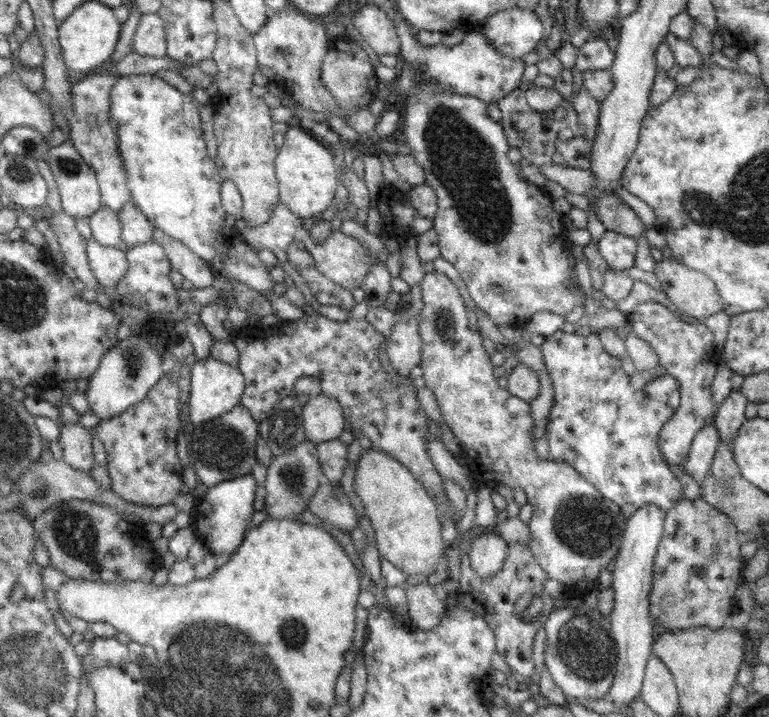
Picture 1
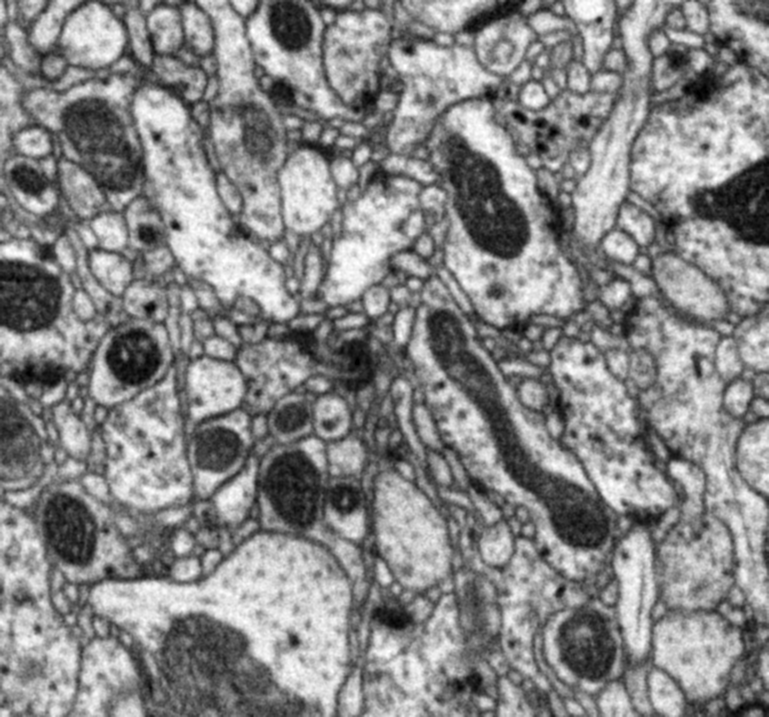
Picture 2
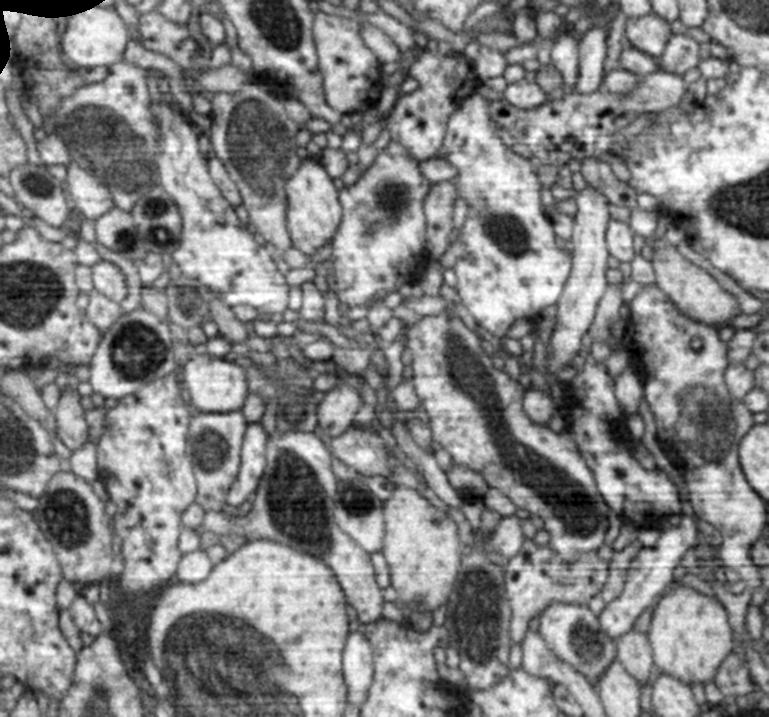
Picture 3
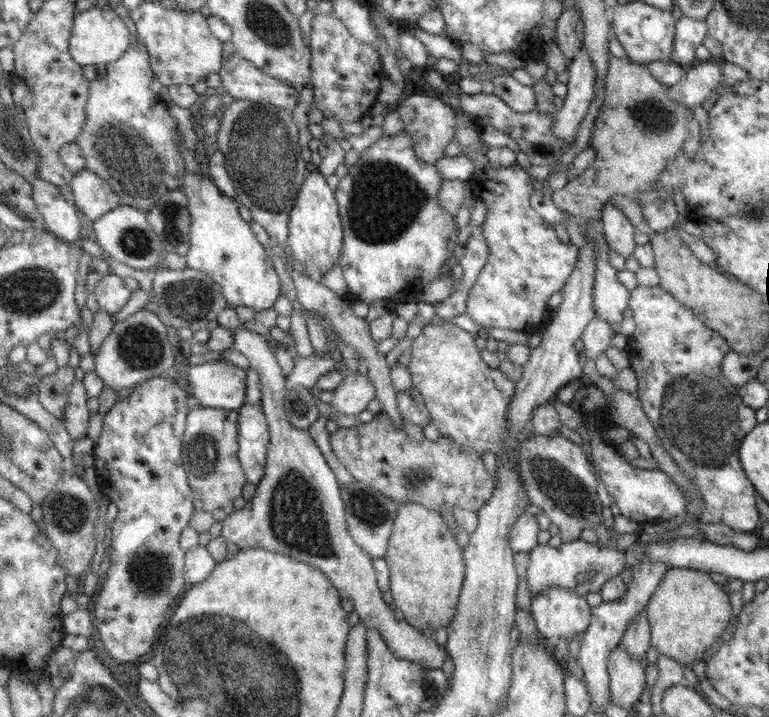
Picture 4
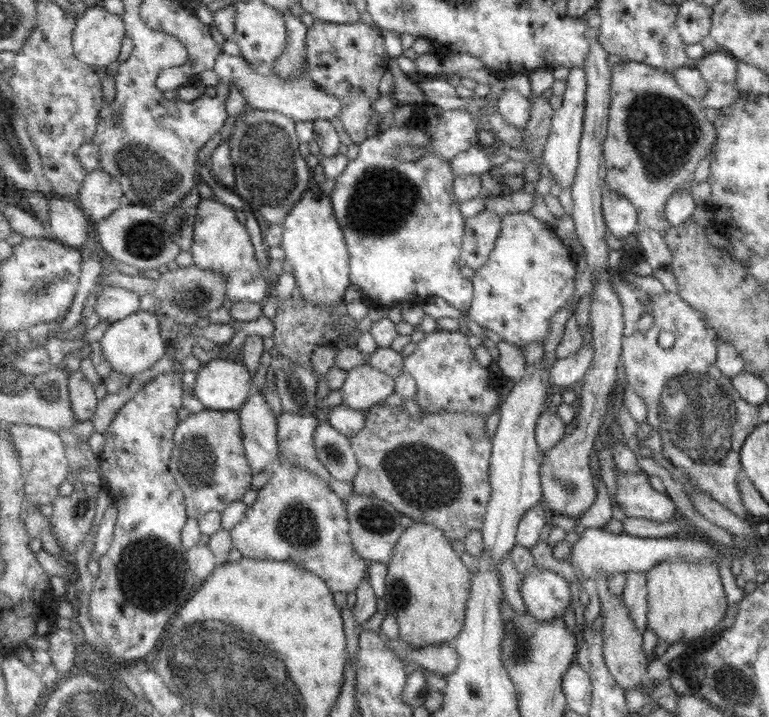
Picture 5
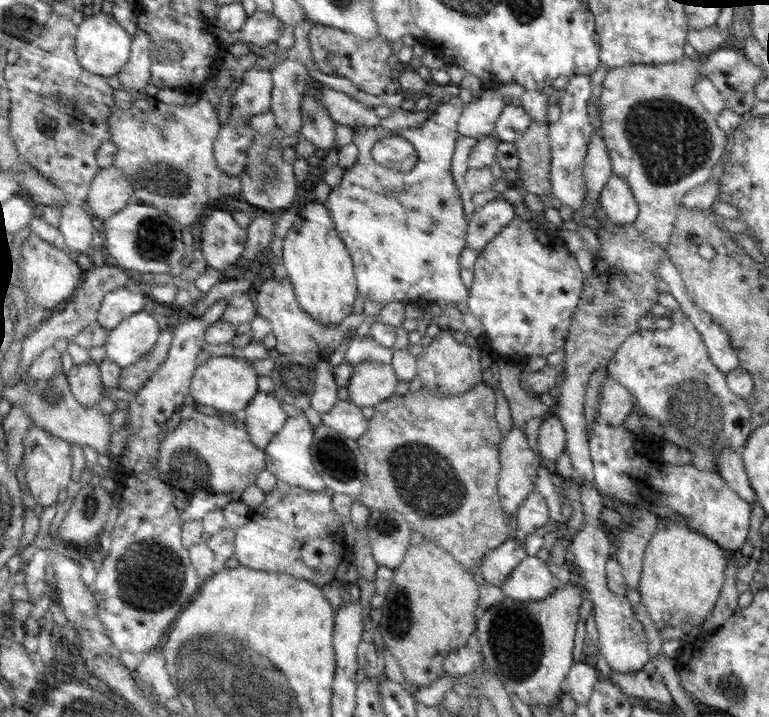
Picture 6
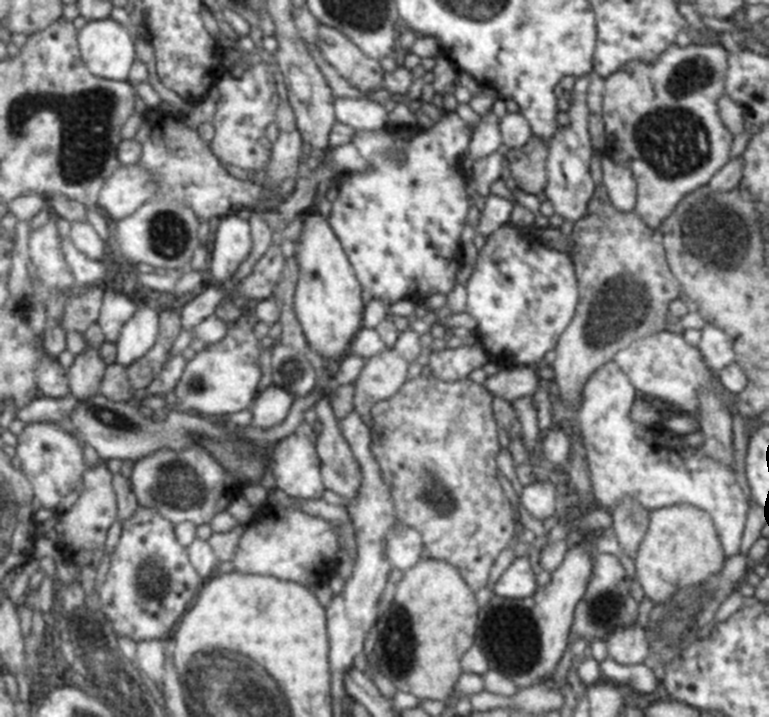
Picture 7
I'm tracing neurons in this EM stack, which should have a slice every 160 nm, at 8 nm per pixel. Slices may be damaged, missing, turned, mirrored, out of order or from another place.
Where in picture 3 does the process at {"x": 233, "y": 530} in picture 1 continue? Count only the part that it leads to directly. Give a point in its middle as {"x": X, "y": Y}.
{"x": 253, "y": 462}

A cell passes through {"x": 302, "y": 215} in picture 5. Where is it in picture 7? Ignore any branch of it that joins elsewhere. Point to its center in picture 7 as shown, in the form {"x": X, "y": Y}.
{"x": 327, "y": 301}

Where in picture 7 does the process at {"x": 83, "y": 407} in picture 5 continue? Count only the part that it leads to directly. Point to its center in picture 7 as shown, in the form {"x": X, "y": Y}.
{"x": 86, "y": 375}

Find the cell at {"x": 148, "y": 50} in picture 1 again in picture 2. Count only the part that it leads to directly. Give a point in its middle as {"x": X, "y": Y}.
{"x": 164, "y": 25}

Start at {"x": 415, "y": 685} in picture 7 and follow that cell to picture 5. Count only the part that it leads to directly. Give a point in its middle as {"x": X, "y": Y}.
{"x": 426, "y": 588}

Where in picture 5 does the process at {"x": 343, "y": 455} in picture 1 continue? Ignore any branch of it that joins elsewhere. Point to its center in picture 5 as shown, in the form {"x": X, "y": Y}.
{"x": 434, "y": 468}

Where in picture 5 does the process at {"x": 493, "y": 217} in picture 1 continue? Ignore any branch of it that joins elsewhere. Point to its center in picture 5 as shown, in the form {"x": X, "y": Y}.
{"x": 530, "y": 275}

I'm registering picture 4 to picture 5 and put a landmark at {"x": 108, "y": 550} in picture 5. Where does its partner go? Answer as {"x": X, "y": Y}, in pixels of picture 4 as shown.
{"x": 108, "y": 550}

